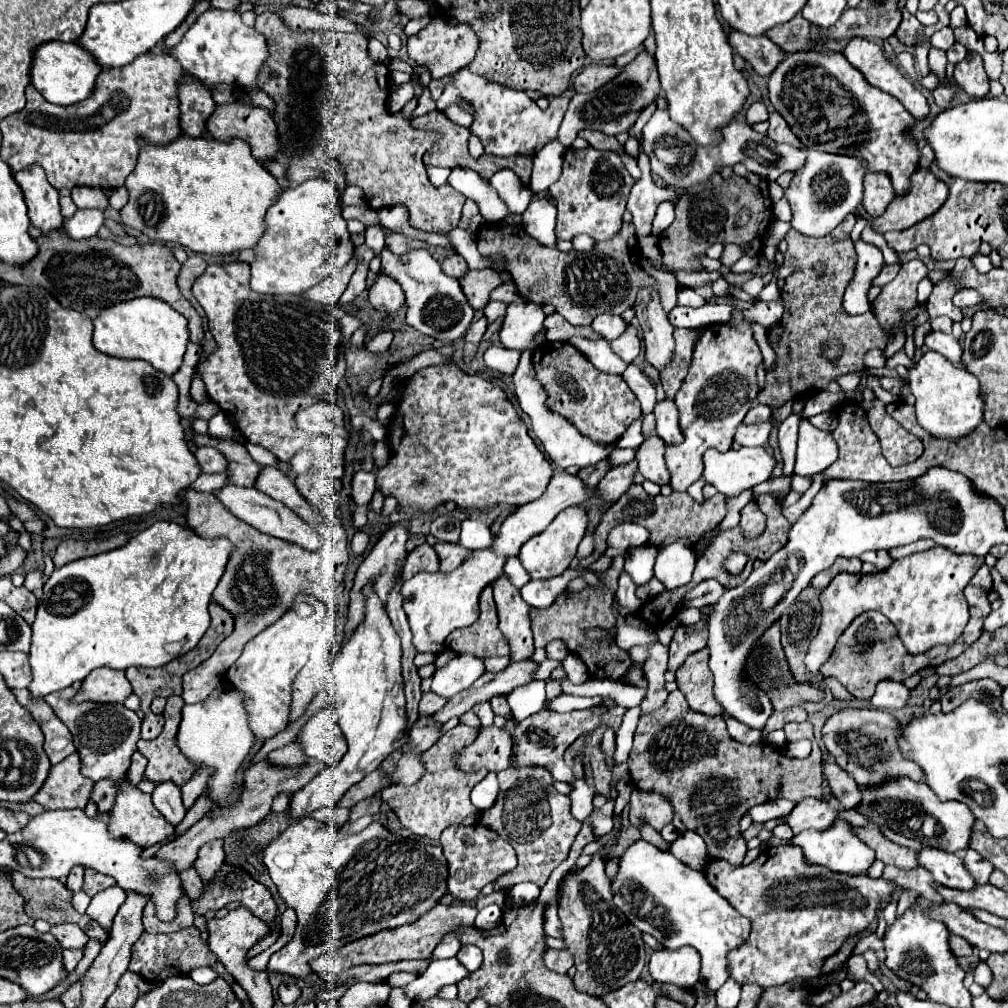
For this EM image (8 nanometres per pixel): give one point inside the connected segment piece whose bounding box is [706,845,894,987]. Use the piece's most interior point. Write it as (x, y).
(801, 914)

